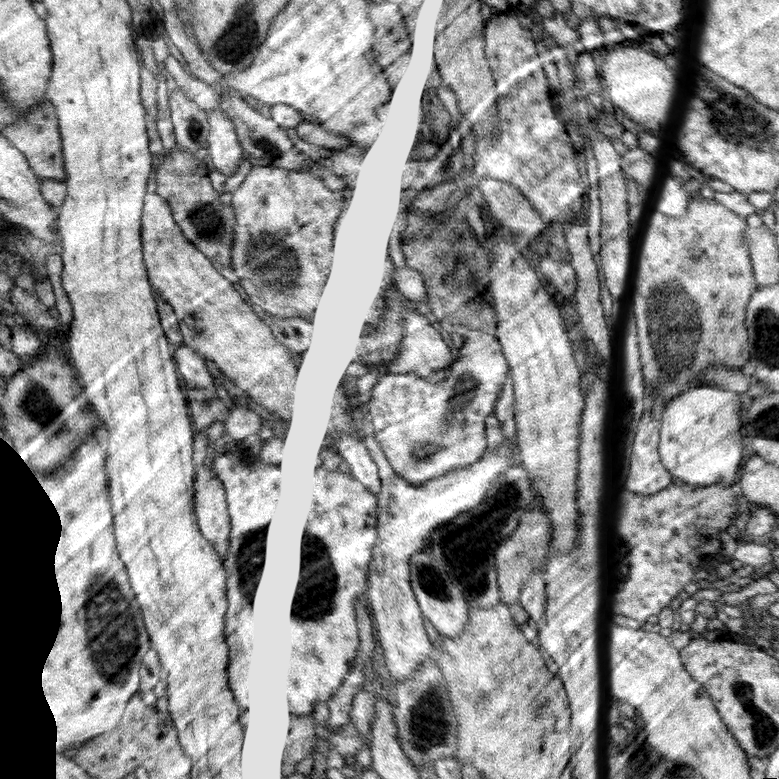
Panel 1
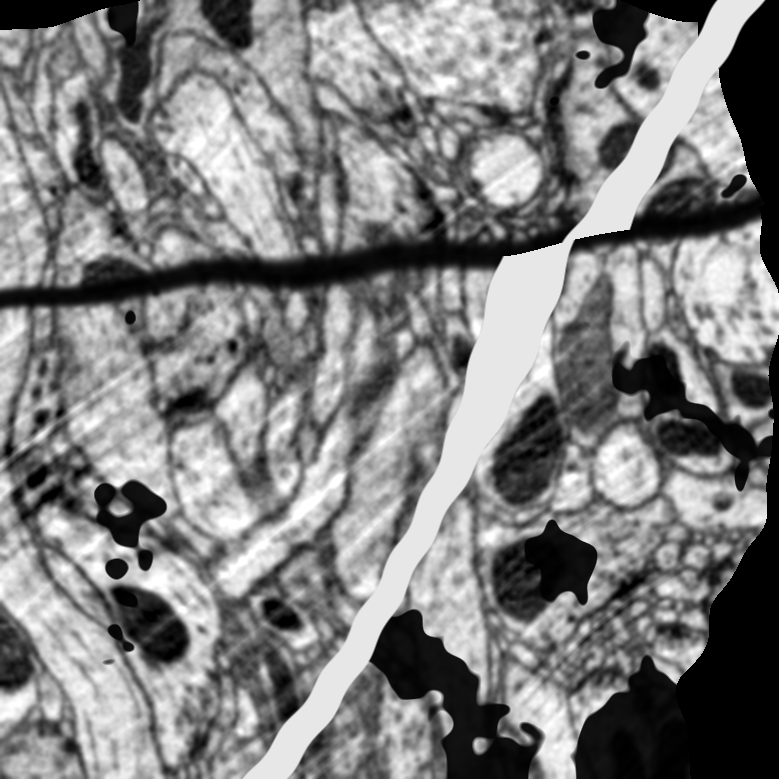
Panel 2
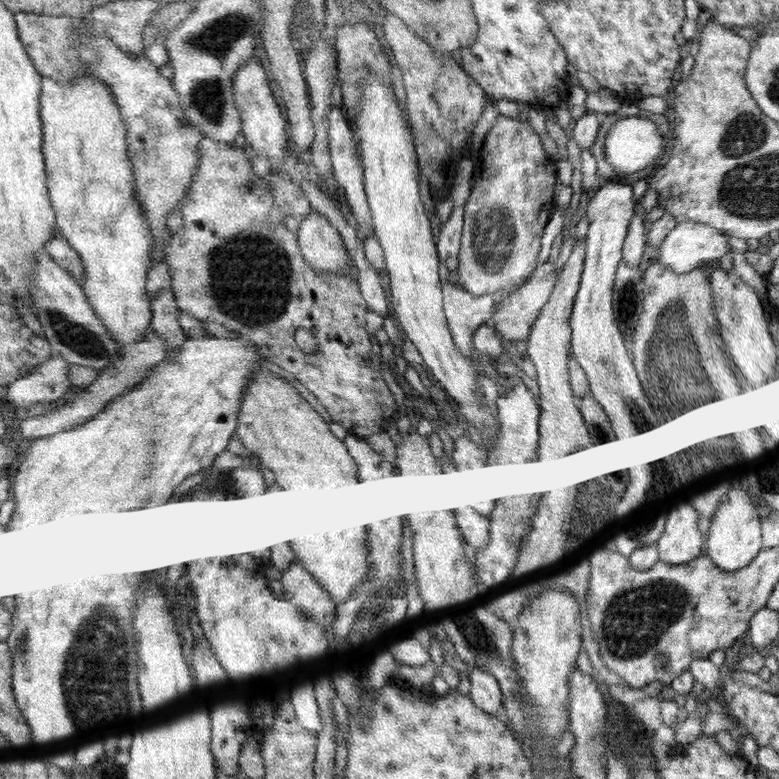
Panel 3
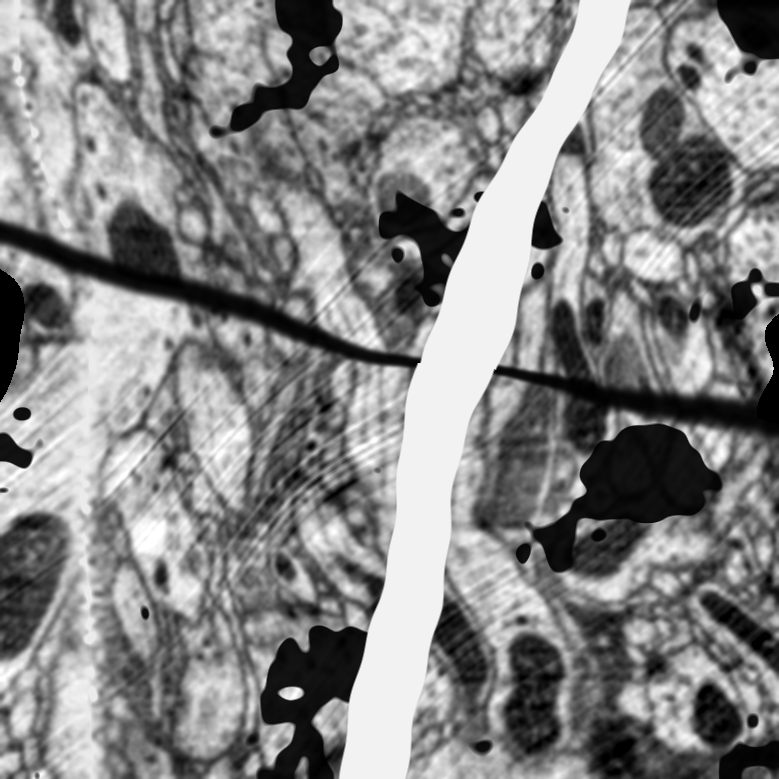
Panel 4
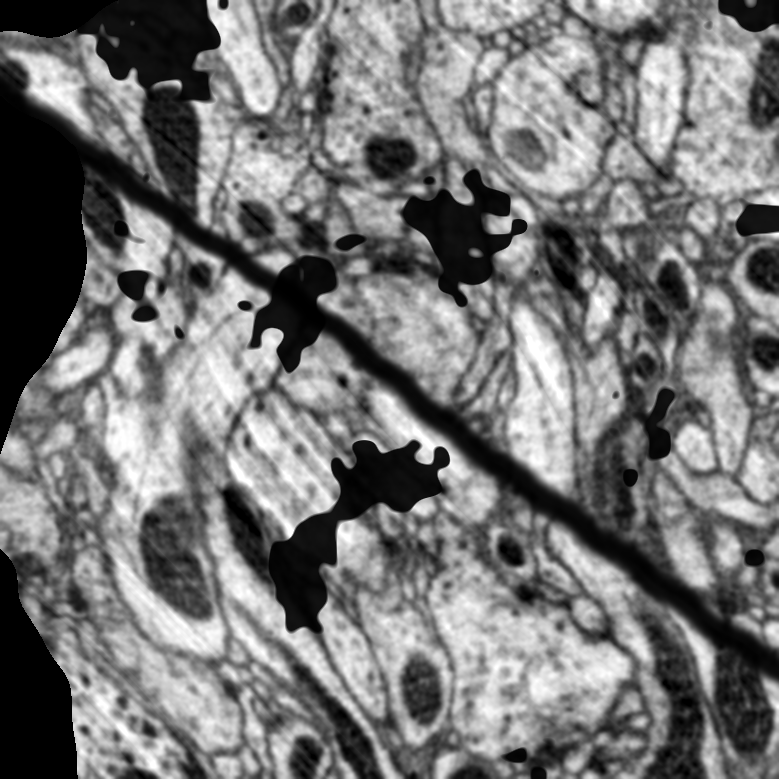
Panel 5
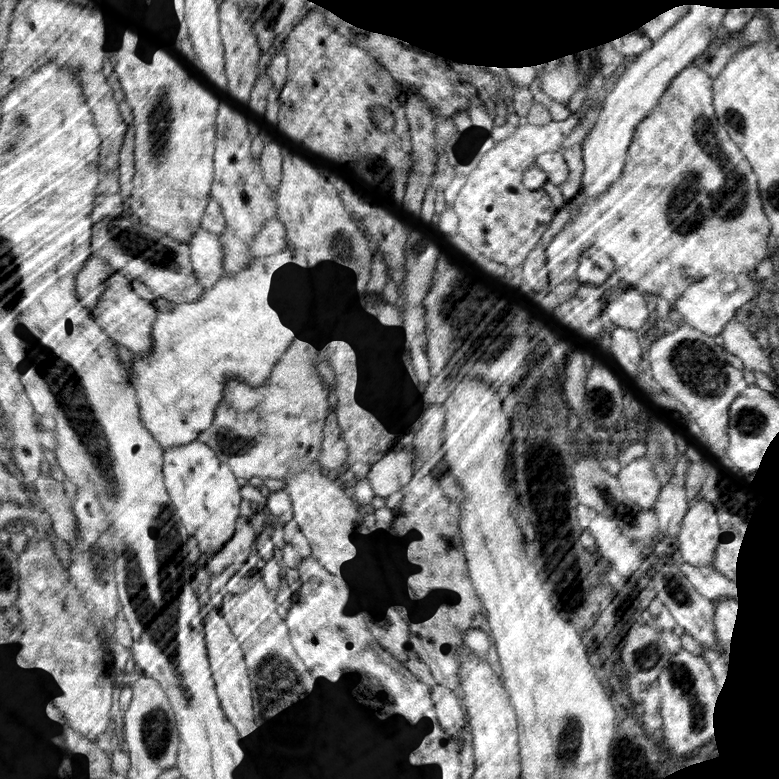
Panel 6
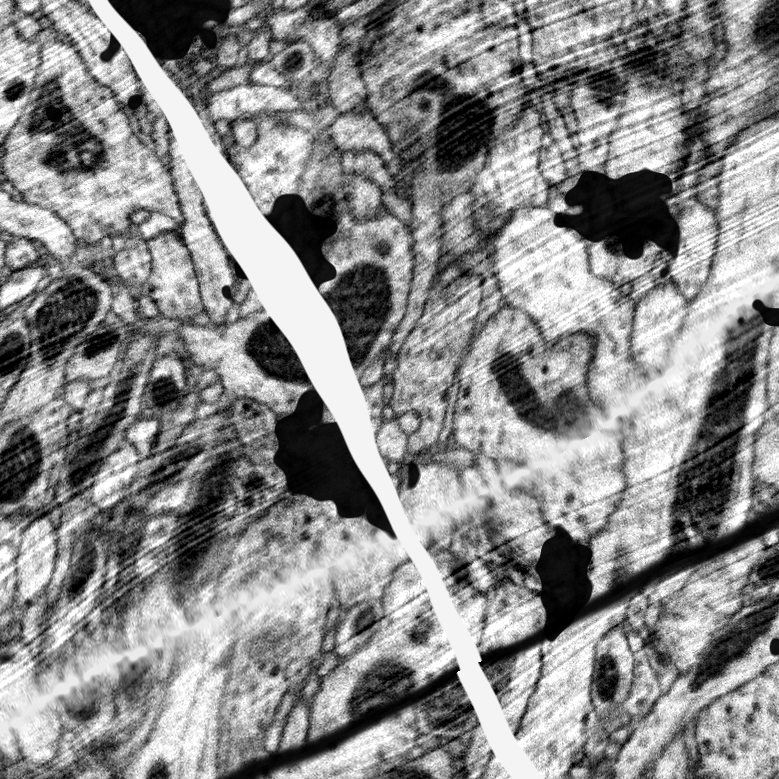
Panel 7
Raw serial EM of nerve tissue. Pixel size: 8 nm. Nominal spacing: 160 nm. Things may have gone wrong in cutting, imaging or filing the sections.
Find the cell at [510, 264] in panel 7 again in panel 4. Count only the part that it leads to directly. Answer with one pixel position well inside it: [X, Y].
[44, 460]

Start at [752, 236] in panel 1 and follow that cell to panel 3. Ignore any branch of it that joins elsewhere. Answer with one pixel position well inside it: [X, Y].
[743, 328]

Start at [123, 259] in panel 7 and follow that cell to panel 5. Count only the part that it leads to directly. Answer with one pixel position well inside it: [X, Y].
[702, 216]

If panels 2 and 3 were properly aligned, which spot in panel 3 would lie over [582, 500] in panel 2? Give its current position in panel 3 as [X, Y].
[689, 551]

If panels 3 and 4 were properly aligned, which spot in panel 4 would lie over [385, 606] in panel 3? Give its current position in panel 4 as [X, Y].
[247, 497]

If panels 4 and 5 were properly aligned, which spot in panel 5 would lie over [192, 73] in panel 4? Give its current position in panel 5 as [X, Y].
[334, 98]

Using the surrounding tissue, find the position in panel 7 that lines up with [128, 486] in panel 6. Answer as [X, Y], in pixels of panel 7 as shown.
[676, 513]

